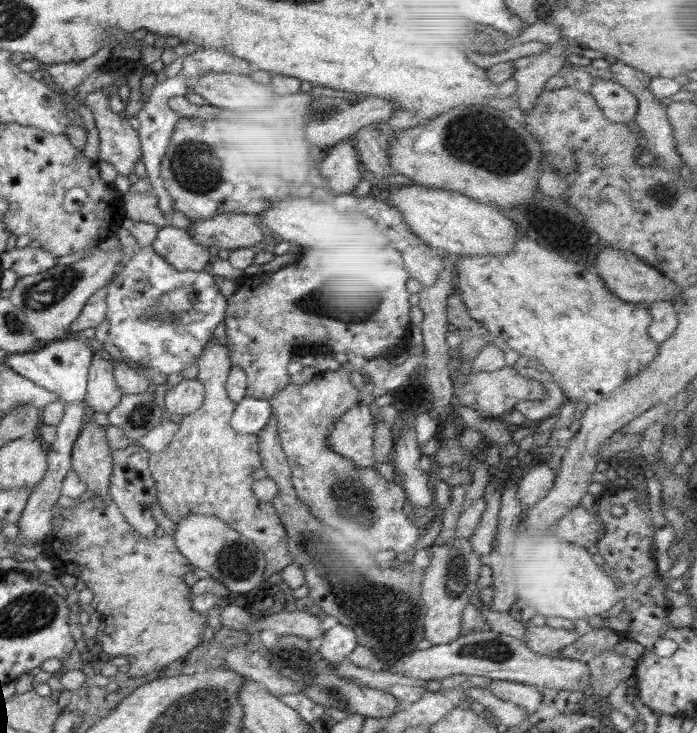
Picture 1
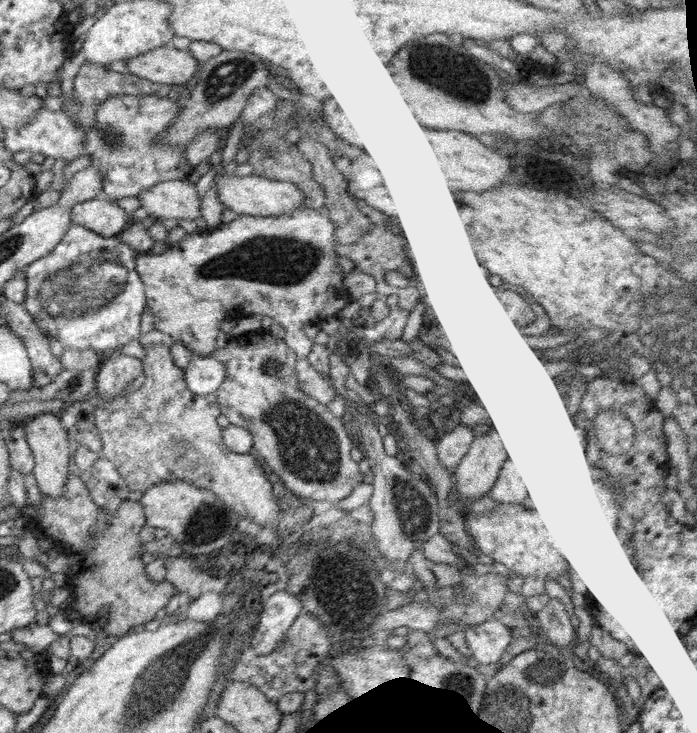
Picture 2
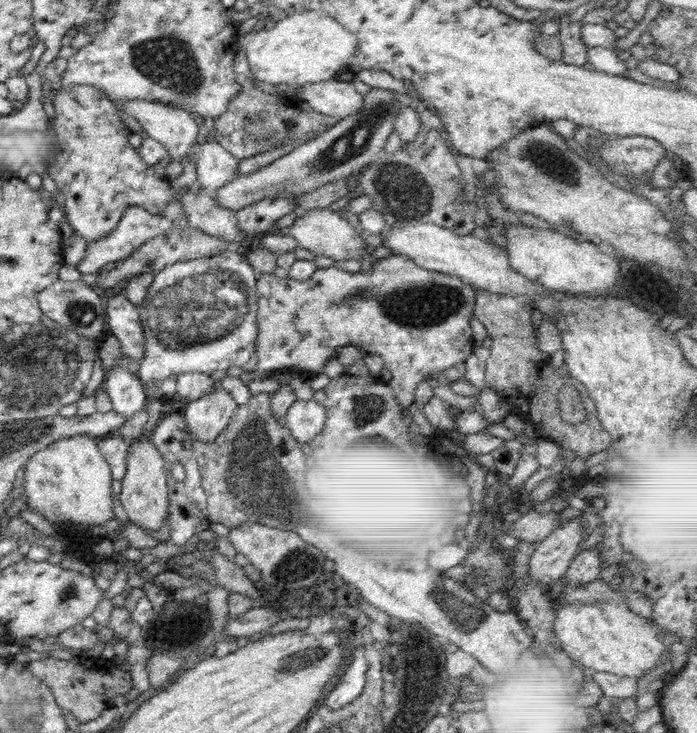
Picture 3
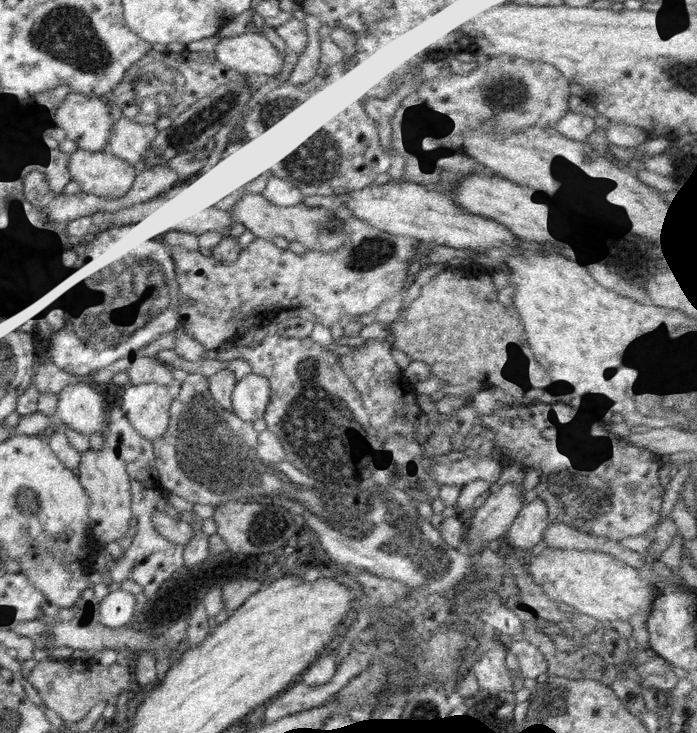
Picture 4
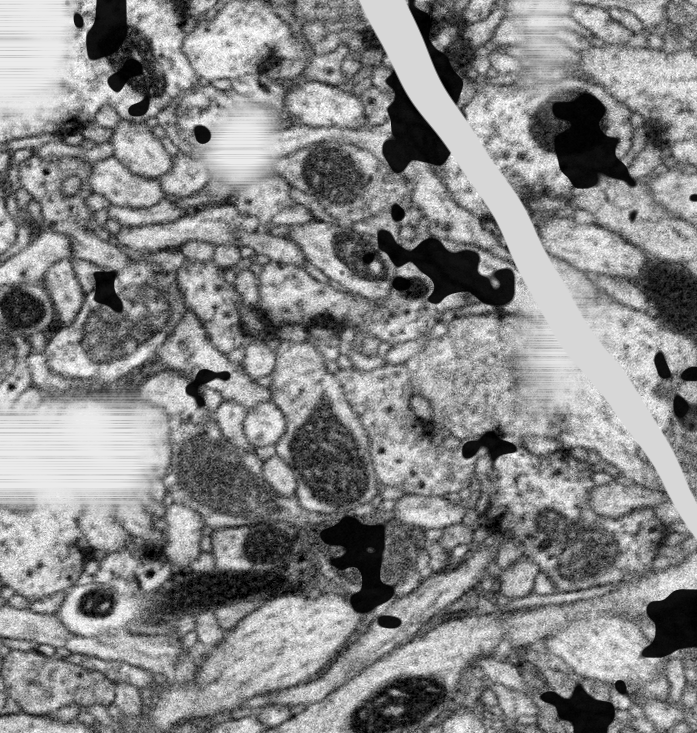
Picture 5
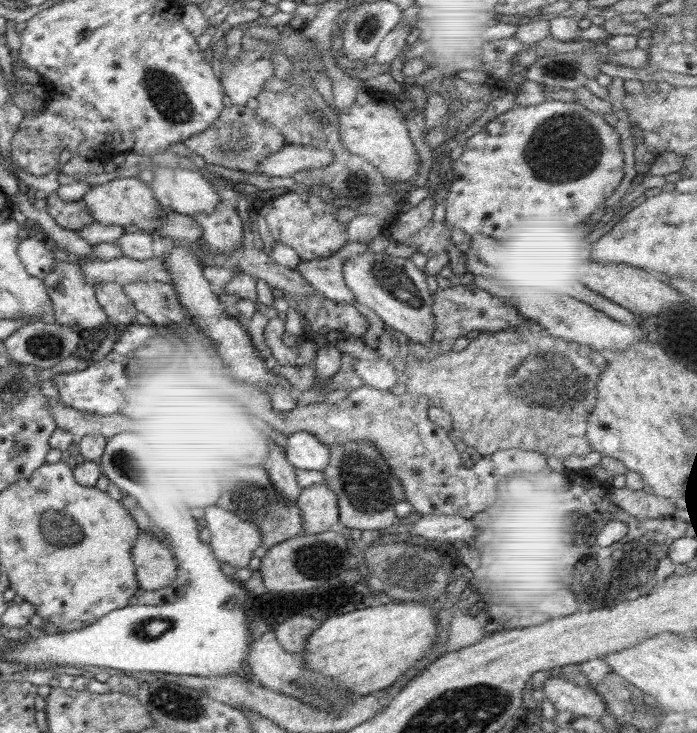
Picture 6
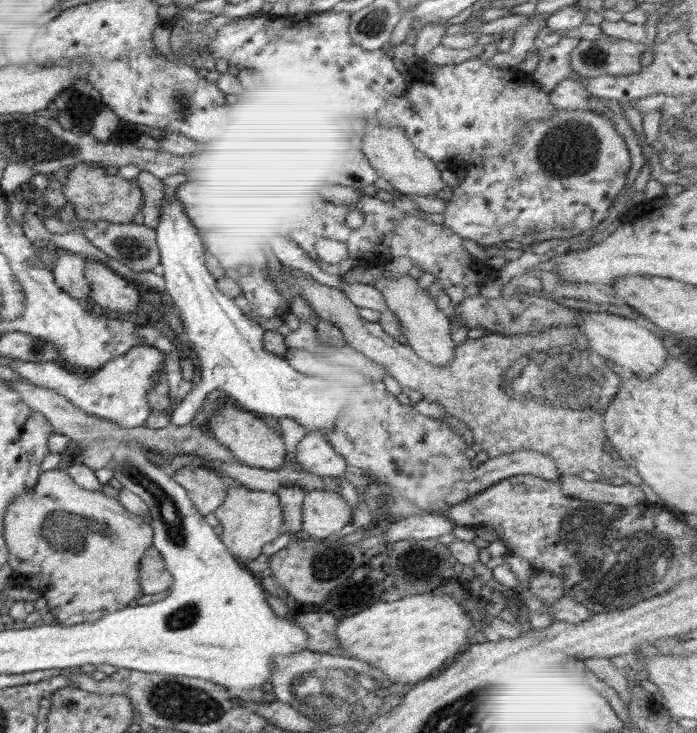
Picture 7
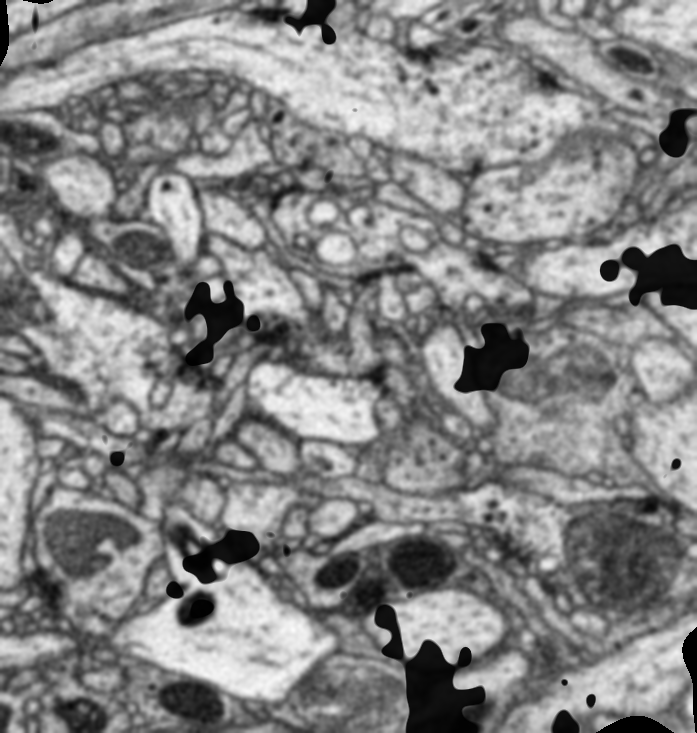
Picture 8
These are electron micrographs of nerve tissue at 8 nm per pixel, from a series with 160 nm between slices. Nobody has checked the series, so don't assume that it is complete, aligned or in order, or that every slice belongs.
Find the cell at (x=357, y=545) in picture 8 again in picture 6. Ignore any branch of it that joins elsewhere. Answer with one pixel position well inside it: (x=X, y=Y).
(x=443, y=528)

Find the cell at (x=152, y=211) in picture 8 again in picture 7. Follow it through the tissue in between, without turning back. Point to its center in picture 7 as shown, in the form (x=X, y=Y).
(x=230, y=346)

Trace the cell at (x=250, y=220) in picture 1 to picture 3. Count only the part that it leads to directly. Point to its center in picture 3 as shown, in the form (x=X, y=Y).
(x=325, y=232)

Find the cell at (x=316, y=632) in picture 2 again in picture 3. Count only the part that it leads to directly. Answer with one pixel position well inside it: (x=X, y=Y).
(x=362, y=718)

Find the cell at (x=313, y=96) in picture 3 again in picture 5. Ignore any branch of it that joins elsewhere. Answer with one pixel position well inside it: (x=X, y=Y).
(x=316, y=104)

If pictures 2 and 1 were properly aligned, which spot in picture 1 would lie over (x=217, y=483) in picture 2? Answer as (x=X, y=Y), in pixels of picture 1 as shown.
(x=260, y=531)

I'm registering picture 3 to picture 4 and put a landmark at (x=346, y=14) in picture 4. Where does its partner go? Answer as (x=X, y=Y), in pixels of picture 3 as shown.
(x=466, y=83)

